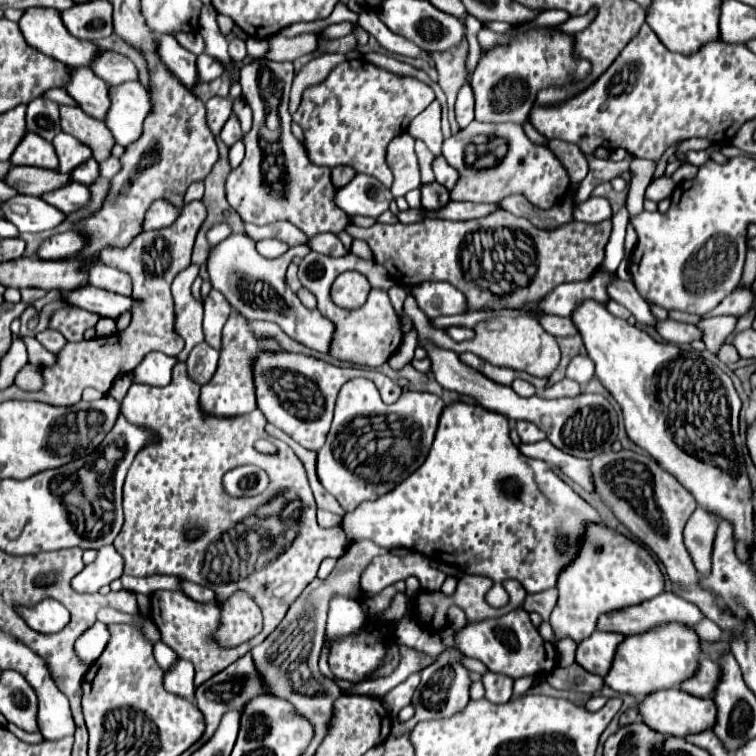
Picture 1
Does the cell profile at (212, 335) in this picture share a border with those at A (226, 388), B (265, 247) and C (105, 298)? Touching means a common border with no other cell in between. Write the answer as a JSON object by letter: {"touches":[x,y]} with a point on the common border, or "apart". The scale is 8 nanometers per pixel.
{"A":{"touches":[222,329]},"B":"apart","C":"apart"}

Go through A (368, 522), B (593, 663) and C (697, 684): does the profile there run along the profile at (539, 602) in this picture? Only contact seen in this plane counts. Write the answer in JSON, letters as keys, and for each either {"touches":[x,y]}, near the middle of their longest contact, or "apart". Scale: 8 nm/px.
{"A":{"touches":[541,591]},"B":"apart","C":"apart"}

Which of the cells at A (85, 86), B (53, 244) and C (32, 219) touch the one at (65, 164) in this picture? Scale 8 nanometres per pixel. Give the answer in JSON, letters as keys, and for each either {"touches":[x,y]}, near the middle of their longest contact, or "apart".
{"A":"apart","B":"apart","C":"apart"}

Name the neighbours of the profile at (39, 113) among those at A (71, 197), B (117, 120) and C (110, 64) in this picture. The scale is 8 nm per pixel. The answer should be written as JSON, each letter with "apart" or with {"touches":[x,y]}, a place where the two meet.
{"A":"apart","B":"apart","C":"apart"}

